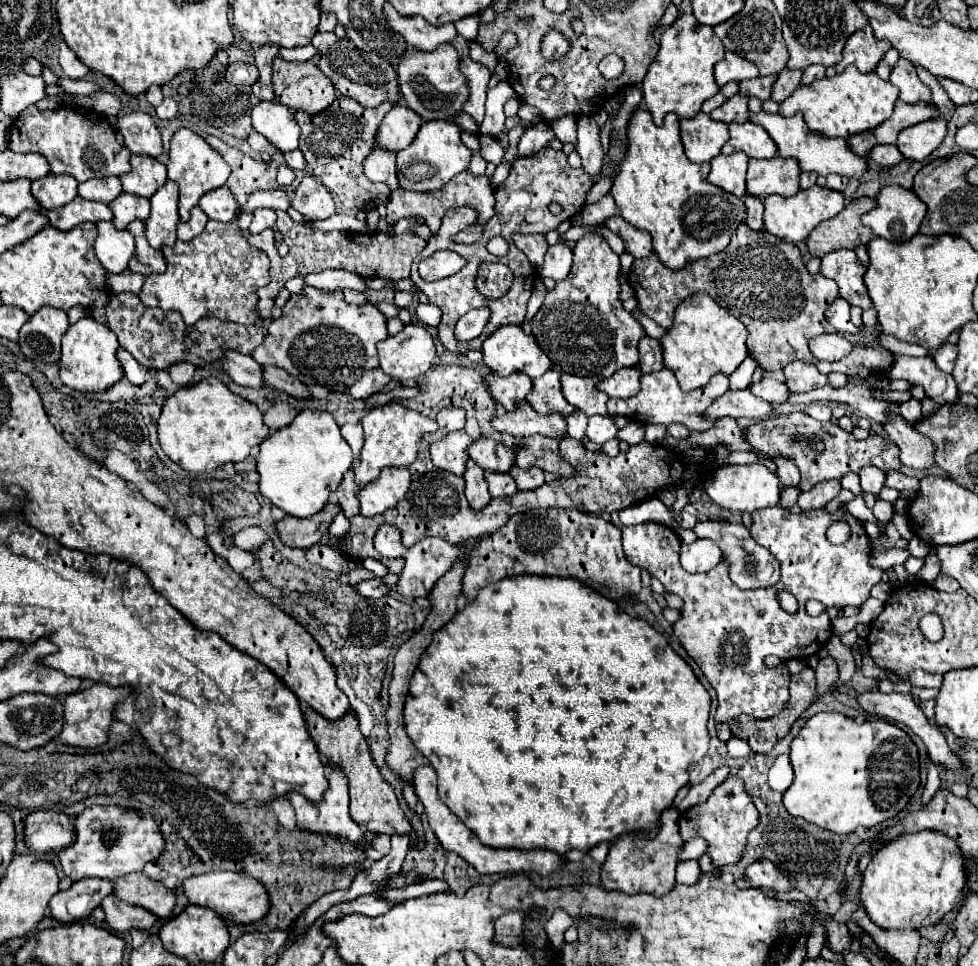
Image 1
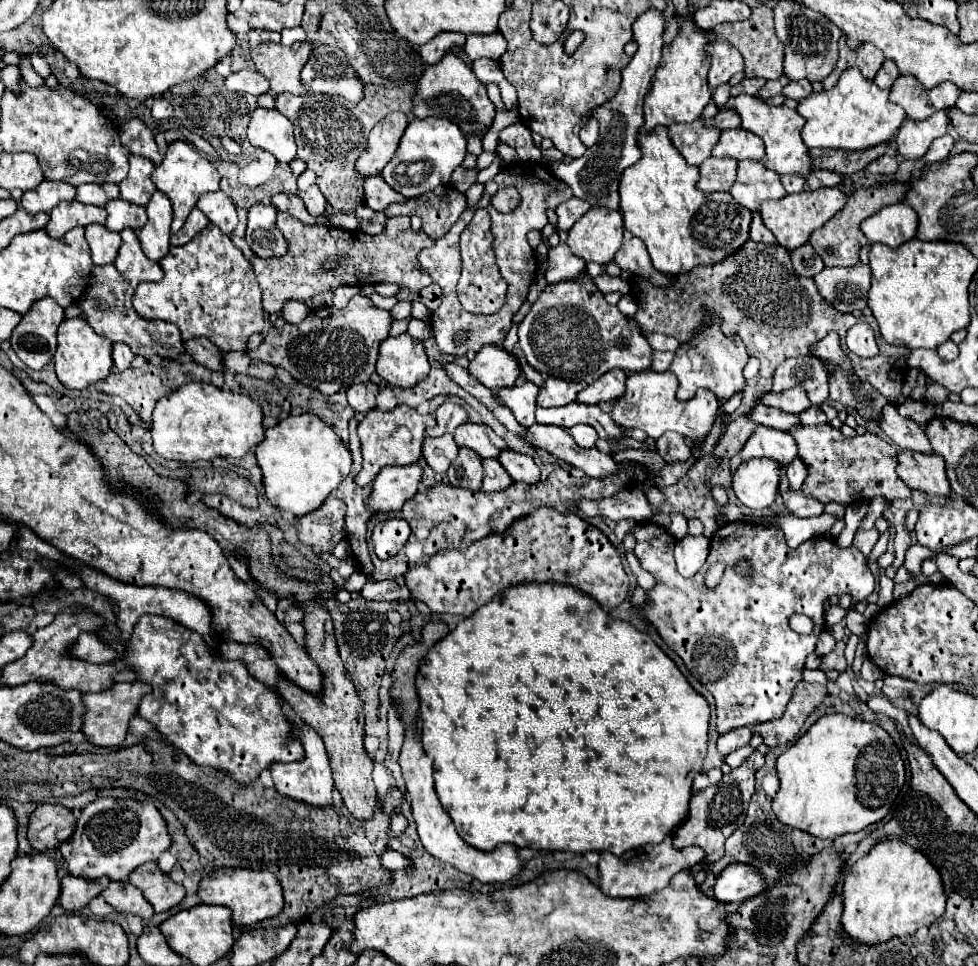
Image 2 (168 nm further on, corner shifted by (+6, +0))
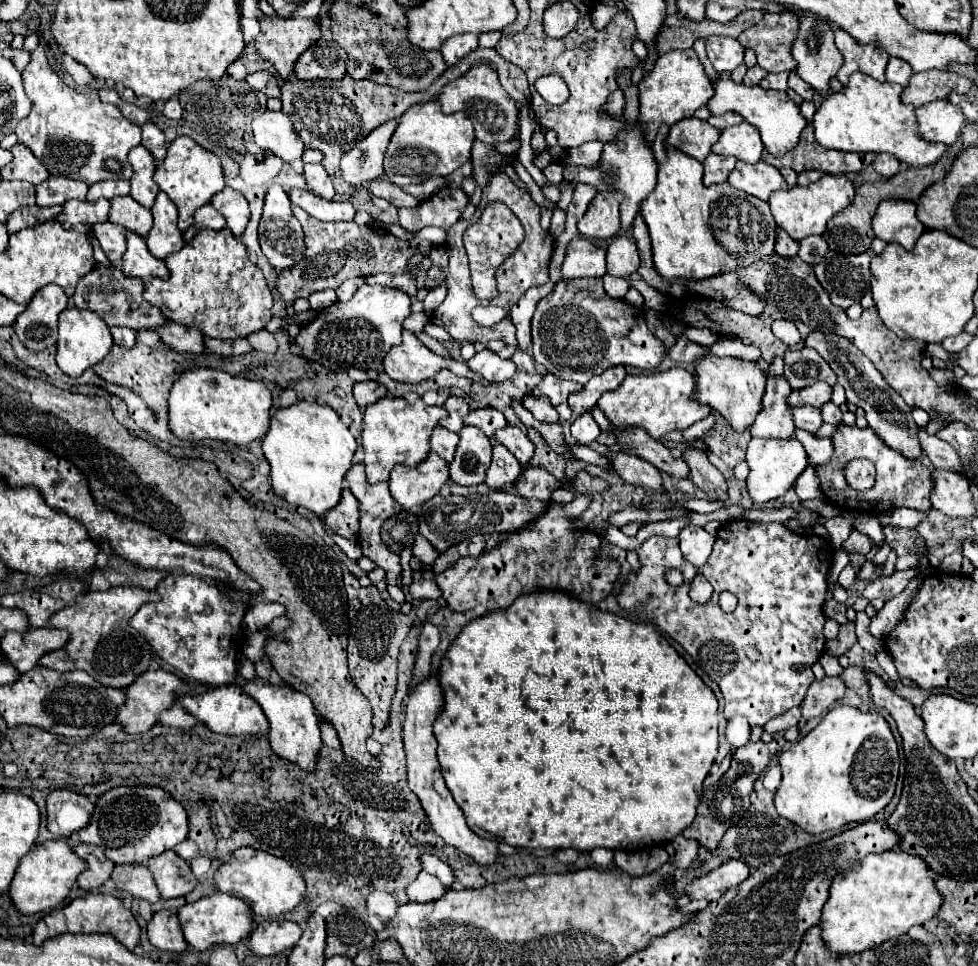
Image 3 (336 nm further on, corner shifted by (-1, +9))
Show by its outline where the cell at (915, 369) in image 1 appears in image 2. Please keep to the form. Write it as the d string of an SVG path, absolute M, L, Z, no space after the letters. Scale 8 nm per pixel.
M929 381L929 385L927 385L927 397L925 397L929 403L941 405L943 401L947 401L947 395L949 395L949 391L945 387L941 387L935 381Z

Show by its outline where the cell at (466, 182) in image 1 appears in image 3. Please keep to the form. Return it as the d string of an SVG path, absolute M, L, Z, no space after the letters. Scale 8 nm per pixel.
M440 188L432 198L420 202L414 208L400 208L400 226L408 232L416 232L424 226L438 226L448 230L454 222L460 220L464 208L468 204L468 196L462 188Z

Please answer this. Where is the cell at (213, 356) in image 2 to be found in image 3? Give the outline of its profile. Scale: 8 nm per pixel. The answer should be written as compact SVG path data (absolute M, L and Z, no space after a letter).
M166 322L156 332L176 352L190 352L190 354L202 354L204 352L204 334L200 334L200 330L192 330L192 328L180 326L176 322Z

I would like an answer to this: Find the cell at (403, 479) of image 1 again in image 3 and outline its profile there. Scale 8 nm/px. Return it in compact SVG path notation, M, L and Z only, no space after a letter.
M428 454L426 462L420 462L420 466L394 466L390 474L390 492L404 510L410 510L436 496L446 480L448 462L436 454Z

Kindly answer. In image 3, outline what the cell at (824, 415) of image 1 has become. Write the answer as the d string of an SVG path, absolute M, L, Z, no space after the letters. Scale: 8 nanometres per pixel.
M826 402L822 408L820 408L820 412L822 412L822 420L824 422L828 422L828 424L840 424L842 422L842 412L840 412L840 408L836 406L836 404L832 404L832 402Z

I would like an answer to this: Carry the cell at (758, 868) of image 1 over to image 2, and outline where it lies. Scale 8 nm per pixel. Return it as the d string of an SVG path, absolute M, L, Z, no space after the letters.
M741 863L729 865L721 871L713 885L713 899L719 903L739 905L743 899L759 895L765 889L765 881L761 873L753 871L753 867L745 867Z

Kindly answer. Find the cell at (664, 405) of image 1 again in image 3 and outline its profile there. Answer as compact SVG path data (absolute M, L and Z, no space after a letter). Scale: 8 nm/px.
M670 368L666 372L644 372L634 376L630 374L624 378L618 390L602 394L598 406L612 424L642 426L656 440L660 436L666 436L668 432L682 432L712 412L710 406L696 402L694 376L684 368Z

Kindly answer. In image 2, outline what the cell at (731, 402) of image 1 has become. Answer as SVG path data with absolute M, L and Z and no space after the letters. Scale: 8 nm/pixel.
M757 405L751 413L751 419L759 425L767 425L767 427L781 429L781 431L789 431L801 423L799 415L791 415L781 409L773 409L773 407L765 407L765 405Z

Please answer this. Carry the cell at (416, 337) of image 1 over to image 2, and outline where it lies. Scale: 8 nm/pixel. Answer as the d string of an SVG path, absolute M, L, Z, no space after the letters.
M409 335L387 337L379 347L377 373L393 387L415 387L431 371L425 349Z

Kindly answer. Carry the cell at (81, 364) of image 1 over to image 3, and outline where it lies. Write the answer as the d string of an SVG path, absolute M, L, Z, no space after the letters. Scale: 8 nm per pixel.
M66 308L60 314L60 324L58 324L58 352L56 352L56 362L60 370L72 378L82 376L84 370L92 368L96 362L100 362L106 354L112 350L112 334L110 328L106 326L104 320L98 318L98 314L90 310L80 310L80 308Z

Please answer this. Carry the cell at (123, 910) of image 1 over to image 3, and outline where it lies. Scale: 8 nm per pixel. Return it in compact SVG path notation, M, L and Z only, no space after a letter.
M142 864L136 866L116 866L112 872L112 880L116 888L130 892L134 898L142 898L148 902L158 902L160 894L154 884L150 870Z

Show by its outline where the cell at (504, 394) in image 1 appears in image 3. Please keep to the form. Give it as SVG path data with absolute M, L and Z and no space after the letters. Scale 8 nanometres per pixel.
M528 394L528 398L522 398L522 404L526 410L530 410L534 414L536 420L558 422L558 412L550 406L548 398L532 398L532 394Z

